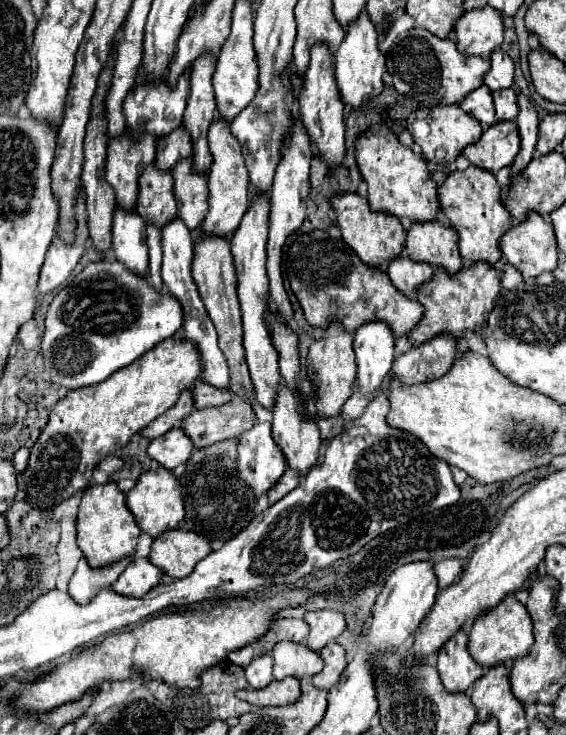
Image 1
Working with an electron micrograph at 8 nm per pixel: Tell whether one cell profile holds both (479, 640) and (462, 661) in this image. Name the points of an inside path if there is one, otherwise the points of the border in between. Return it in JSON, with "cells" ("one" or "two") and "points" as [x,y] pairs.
{"cells":"two","points":[[468,635],[468,650],[472,655],[473,661],[476,661],[480,666],[483,666],[485,669],[487,669]]}

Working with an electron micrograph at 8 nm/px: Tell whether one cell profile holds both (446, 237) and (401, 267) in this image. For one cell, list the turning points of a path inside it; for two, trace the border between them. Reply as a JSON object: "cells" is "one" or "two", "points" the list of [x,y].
{"cells":"two","points":[[404,254],[408,255],[408,258],[411,258],[416,262],[423,262],[424,264],[432,266],[432,268],[436,270]]}

